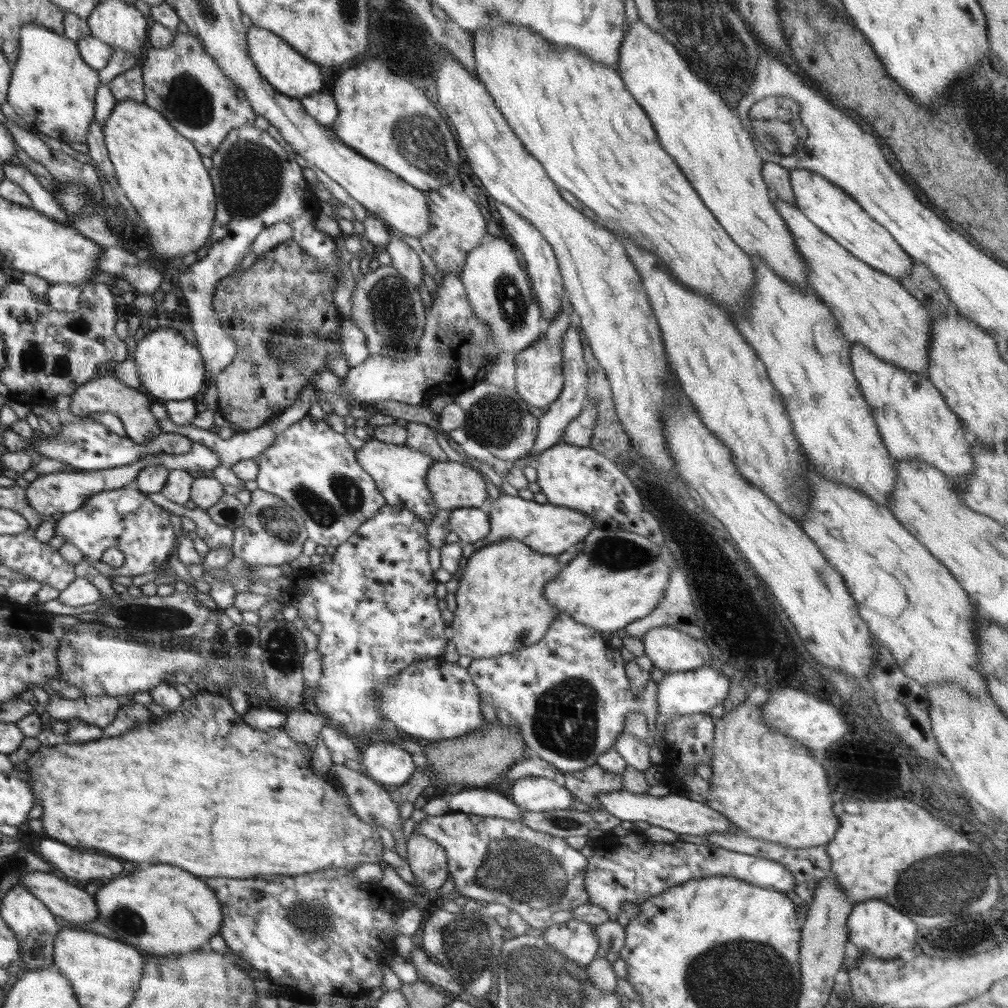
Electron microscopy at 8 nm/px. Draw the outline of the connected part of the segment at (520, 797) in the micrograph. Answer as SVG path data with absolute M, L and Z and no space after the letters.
M521 778L512 783L512 790L505 791L516 806L528 812L570 809L572 804L572 793L555 779Z

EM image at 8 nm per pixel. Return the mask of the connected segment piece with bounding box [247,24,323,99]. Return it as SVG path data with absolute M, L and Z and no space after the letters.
M253 24L247 29L247 43L250 58L254 61L258 72L278 92L295 99L300 99L303 96L319 92L322 88L323 77L320 66L302 56L297 50L294 50L280 36L276 36L273 32Z

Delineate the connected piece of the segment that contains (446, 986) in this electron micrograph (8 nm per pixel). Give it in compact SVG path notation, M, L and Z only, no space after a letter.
M415 946L410 952L409 961L418 971L418 976L431 983L436 988L447 991L450 995L458 997L462 992L462 987L458 981L441 965L427 956L427 953L420 947Z

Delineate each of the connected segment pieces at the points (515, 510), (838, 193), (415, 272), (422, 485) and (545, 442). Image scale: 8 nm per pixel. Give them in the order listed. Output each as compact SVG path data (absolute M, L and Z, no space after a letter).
M503 491L500 498L492 501L492 506L487 513L490 519L489 534L482 540L463 545L464 558L470 558L477 550L505 538L520 540L536 552L558 556L573 544L584 540L586 535L595 528L593 518L573 508L550 503L542 504L534 499L525 500L522 496L511 496Z
M794 169L789 171L789 179L794 194L794 205L813 222L822 232L831 236L850 254L857 256L871 268L890 277L901 280L910 275L913 268L912 258L894 240L890 232L878 224L860 204L856 203L839 186L808 170Z
M393 232L389 237L389 244L387 244L385 251L390 254L392 258L392 266L398 270L410 284L417 287L423 282L422 268L418 254L407 243L402 241L398 233Z
M368 438L364 446L355 451L357 463L374 479L386 504L410 509L410 512L418 516L426 526L431 523L439 508L432 502L425 476L428 469L436 462L434 458L412 450L405 444L382 442L376 438Z
M572 326L564 331L562 343L562 374L563 374L563 389L560 396L544 411L539 413L539 427L536 435L536 440L533 449L530 452L530 457L536 458L540 450L546 450L563 438L564 429L576 416L582 413L584 403L586 402L588 392L588 369L583 355L583 344L578 332L578 326Z

